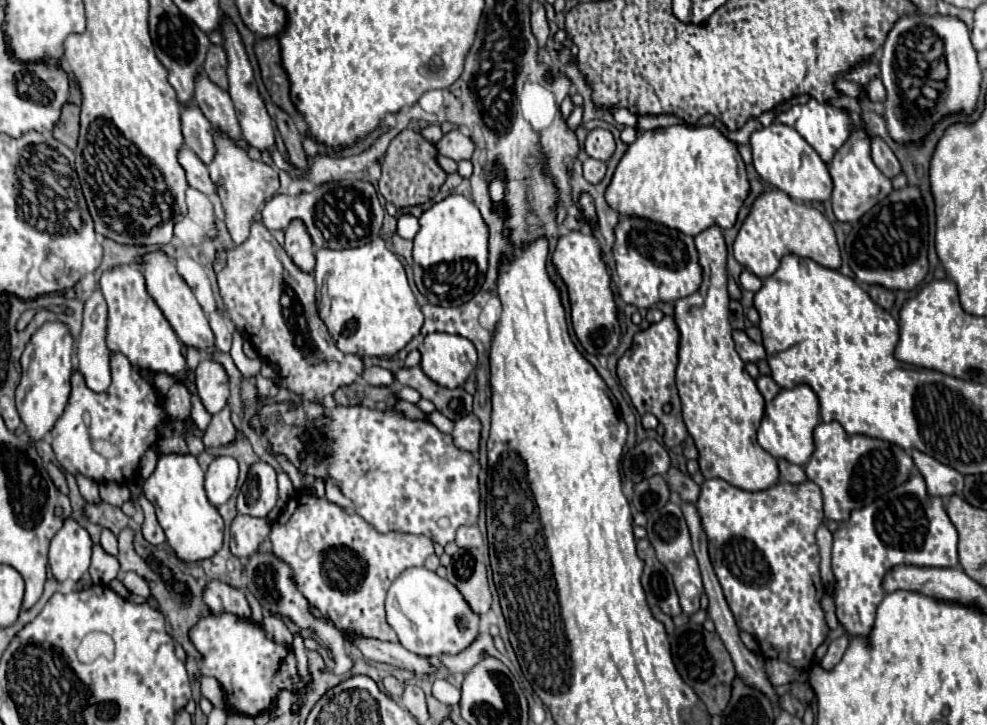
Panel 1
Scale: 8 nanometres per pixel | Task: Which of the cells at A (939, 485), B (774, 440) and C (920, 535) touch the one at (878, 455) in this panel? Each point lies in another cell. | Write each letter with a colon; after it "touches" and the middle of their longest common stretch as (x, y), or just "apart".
A: touches (912, 460)
B: touches (814, 443)
C: touches (877, 497)

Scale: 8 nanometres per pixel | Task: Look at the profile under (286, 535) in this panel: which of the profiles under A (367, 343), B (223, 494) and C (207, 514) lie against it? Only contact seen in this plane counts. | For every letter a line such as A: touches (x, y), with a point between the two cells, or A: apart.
A: apart
B: apart
C: apart

